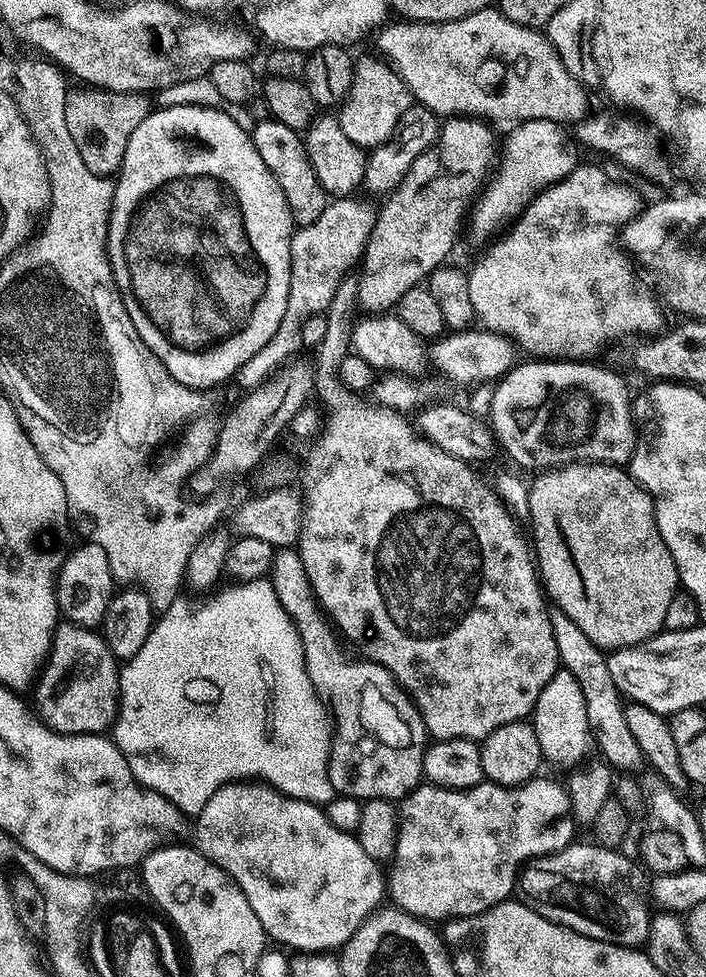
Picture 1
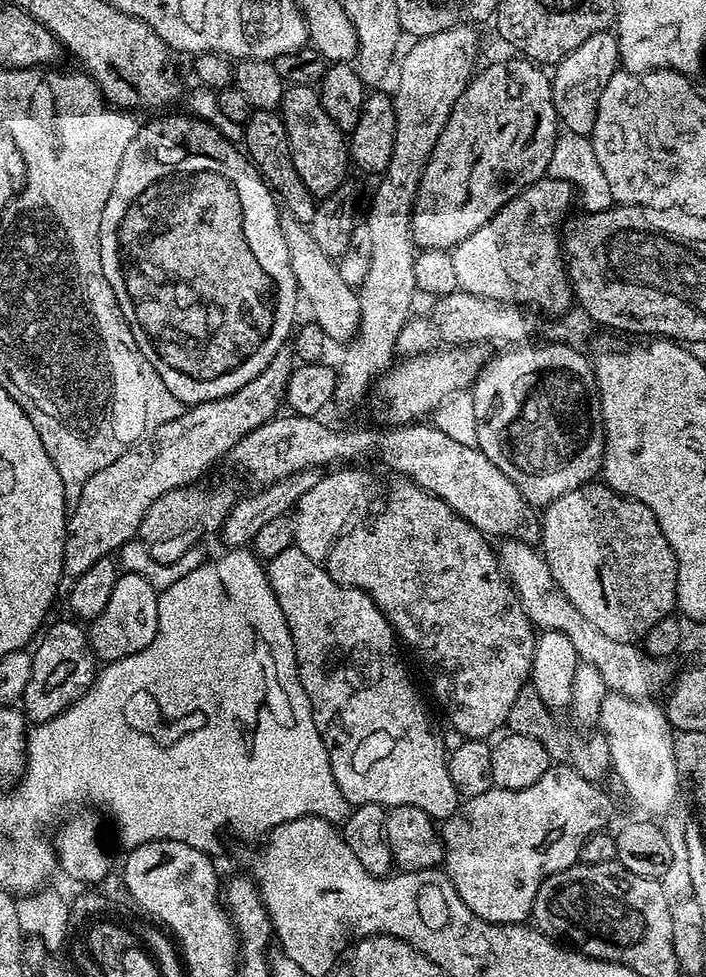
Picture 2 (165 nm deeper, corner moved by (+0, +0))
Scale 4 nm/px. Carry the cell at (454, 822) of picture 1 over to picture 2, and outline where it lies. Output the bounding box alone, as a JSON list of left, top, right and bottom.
[440,762,613,924]

